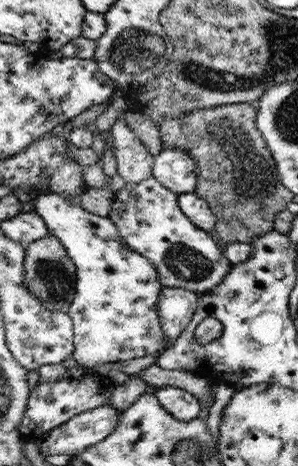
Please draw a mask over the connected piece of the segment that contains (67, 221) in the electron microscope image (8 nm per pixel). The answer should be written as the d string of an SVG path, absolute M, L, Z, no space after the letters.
M37 194L31 207L42 218L46 232L60 239L78 266L79 281L76 283L75 300L67 312L72 314L72 322L76 322L76 346L80 346L73 359L90 369L106 362L120 363L132 358L159 355L167 344L167 335L164 334L158 309L159 294L164 286L150 260L132 250L120 238L119 227L110 219L91 214L79 204L69 202L57 194Z

